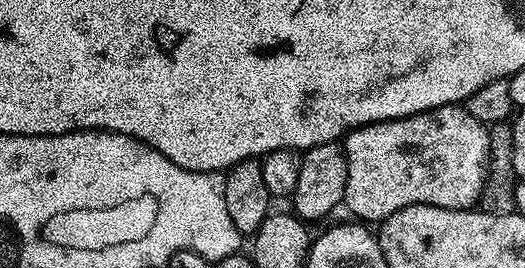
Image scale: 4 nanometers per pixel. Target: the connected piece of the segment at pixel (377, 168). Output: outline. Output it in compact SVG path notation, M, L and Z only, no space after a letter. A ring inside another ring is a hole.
M457 104L429 108L427 112L399 120L364 124L347 132L344 137L344 151L348 162L344 208L354 215L351 217L362 222L385 222L392 214L396 214L396 210L407 208L410 204L431 204L457 212L473 209L479 203L491 149L487 125L472 118L465 106Z

